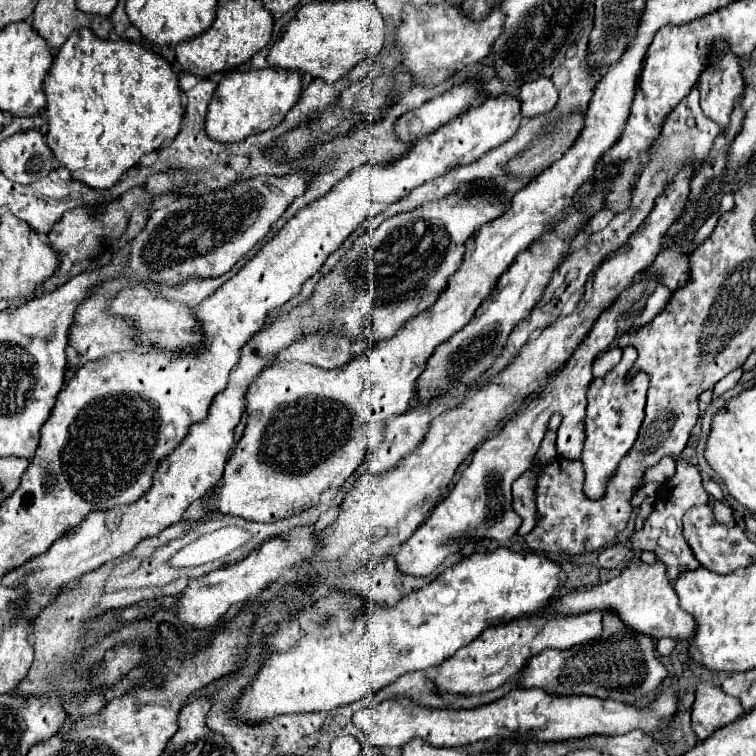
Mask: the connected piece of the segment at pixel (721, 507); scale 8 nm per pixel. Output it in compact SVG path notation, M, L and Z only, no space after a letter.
M715 501L715 517L723 523L723 525L733 525L733 509L729 505L725 505L723 501Z

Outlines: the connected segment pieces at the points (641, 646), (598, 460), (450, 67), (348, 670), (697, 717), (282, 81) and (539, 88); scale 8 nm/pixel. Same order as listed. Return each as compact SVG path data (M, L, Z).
M605 613L603 619L605 627L599 641L587 641L587 645L575 645L575 649L567 651L545 649L531 657L521 671L523 687L537 687L551 695L593 695L627 705L637 705L637 701L657 691L667 677L667 669L659 661L655 639L627 629L615 613Z
M633 347L623 349L621 361L605 375L595 377L587 391L587 429L585 429L585 445L581 453L581 463L585 471L583 491L589 499L599 499L605 493L607 479L617 469L619 461L633 447L641 421L645 417L645 393L647 393L647 375L637 373L635 379L627 385L627 373L637 361L637 353Z
M445 3L439 5L425 5L421 9L405 7L403 25L399 27L399 49L401 49L401 65L403 69L411 71L417 85L439 85L445 79L453 77L455 73L473 67L475 63L483 61L493 45L493 41L503 31L503 13L499 7L493 7L489 17L483 21L473 21L471 17L463 15L459 7L447 7Z
M499 547L491 553L473 553L469 559L447 567L431 585L405 595L389 609L375 607L367 617L359 617L359 611L365 607L359 597L335 591L311 609L279 623L277 631L269 635L263 667L231 713L243 721L263 721L283 713L331 711L339 705L353 703L367 693L375 693L385 685L391 685L407 671L441 665L447 657L455 655L457 649L479 637L487 627L509 623L523 613L543 609L543 605L547 605L547 601L551 601L551 597L563 587L565 579L567 573L561 565L547 559L543 553L515 553L507 547Z
M707 681L697 685L691 713L691 729L699 737L699 741L705 741L717 729L737 721L743 715L745 711L739 699L723 693L723 689L715 683Z
M275 67L231 71L219 81L215 97L209 103L207 121L205 121L207 135L215 141L235 143L243 141L249 135L271 129L279 125L287 115L287 111L297 103L301 89L303 83L299 71L287 71Z
M541 77L533 83L525 83L519 93L521 115L523 117L539 117L549 113L559 99L559 93L551 79Z

